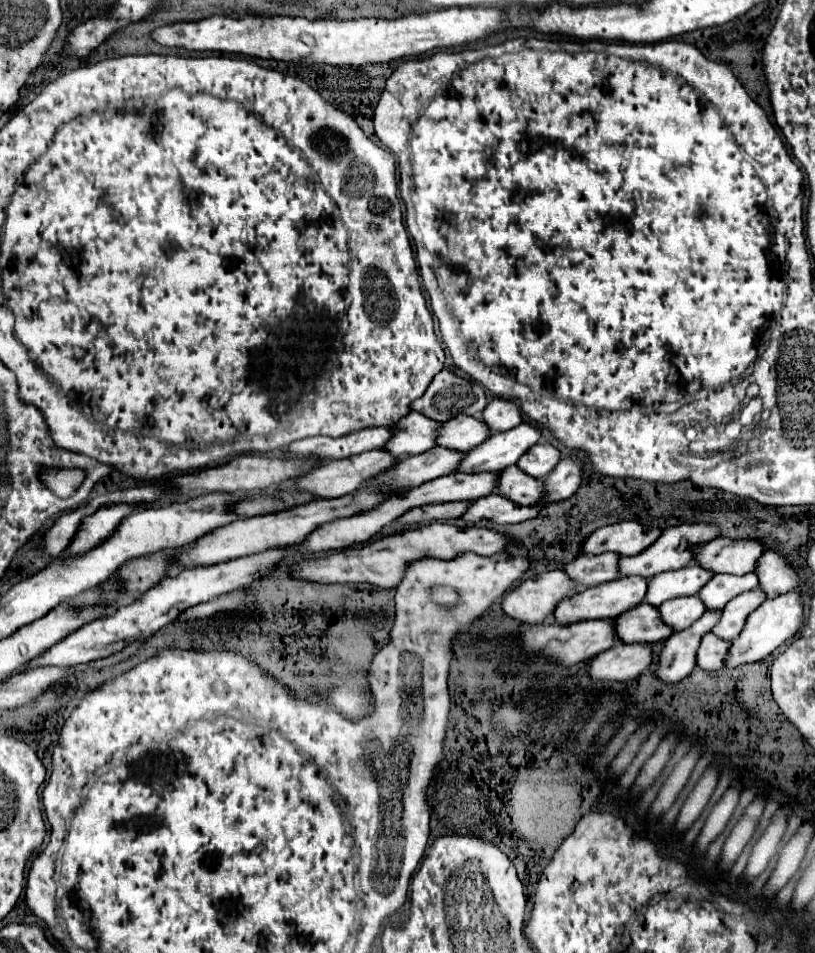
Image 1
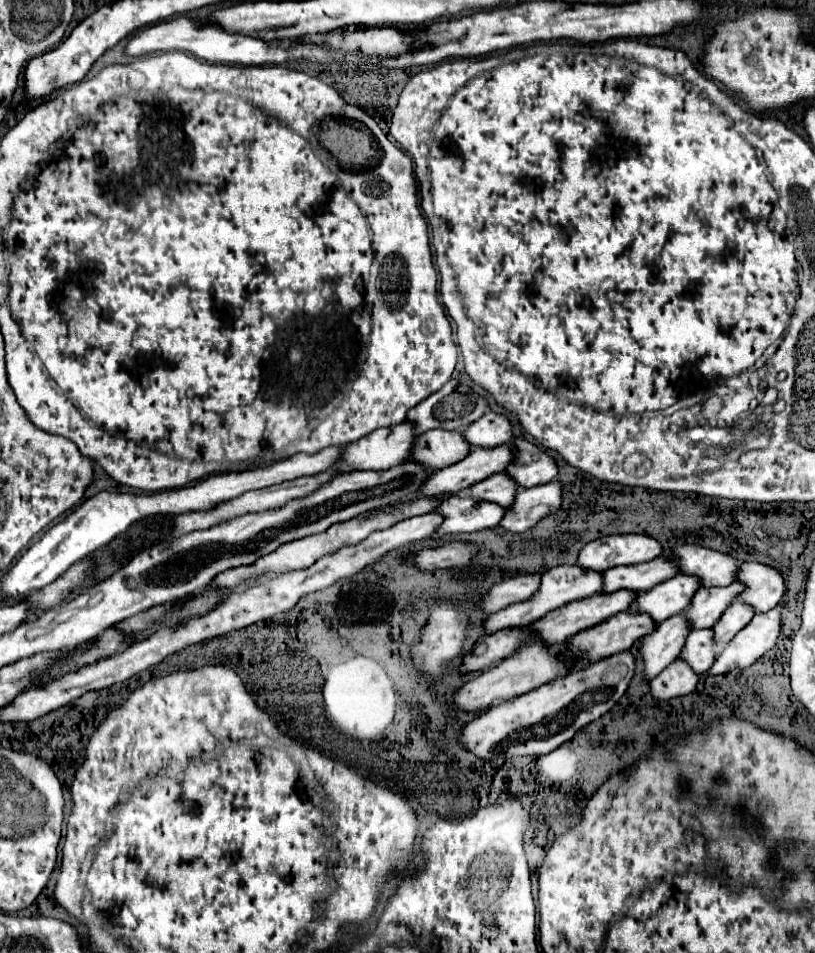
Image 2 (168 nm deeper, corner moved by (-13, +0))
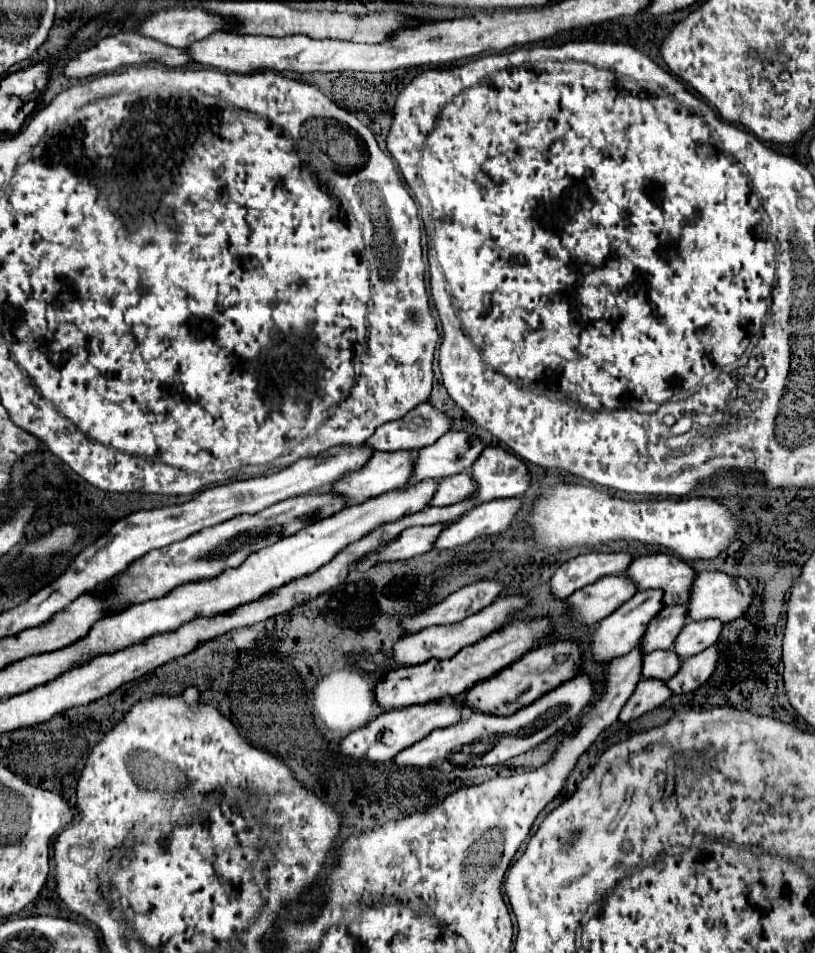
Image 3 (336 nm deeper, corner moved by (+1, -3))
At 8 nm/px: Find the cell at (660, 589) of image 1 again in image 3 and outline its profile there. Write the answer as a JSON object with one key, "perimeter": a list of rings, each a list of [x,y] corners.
{"perimeter":[[[647,589],[647,591],[637,591],[627,603],[623,603],[617,613],[611,613],[605,617],[599,627],[595,629],[591,637],[591,655],[595,663],[609,663],[621,655],[627,655],[631,649],[635,649],[647,629],[647,623],[663,609],[661,605],[661,591],[659,589]]]}

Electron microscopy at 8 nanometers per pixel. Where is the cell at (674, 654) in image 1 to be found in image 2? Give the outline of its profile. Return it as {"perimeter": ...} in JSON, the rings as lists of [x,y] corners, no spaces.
{"perimeter":[[[677,658],[661,674],[657,674],[649,684],[657,700],[669,700],[675,696],[685,696],[695,690],[699,676],[691,670],[687,662]]]}

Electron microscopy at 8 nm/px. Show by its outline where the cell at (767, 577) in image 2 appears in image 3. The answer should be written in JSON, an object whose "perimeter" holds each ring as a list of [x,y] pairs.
{"perimeter":[[[697,573],[695,581],[689,591],[689,601],[687,601],[687,617],[693,621],[703,621],[703,619],[719,619],[723,623],[733,621],[749,609],[749,603],[753,599],[753,591],[745,579],[731,577],[725,573]]]}

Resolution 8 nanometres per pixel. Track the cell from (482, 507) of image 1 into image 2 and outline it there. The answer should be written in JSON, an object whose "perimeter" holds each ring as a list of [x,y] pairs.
{"perimeter":[[[451,496],[443,506],[437,508],[445,516],[445,522],[435,530],[433,536],[477,532],[483,528],[493,528],[503,520],[505,508],[481,498],[461,498]]]}

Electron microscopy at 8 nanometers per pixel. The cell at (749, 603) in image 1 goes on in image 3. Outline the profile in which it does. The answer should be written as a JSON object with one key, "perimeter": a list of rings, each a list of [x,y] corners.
{"perimeter":[[[705,619],[705,621],[689,621],[683,625],[681,633],[675,639],[673,651],[679,653],[681,659],[693,657],[701,651],[705,651],[707,647],[711,647],[719,633],[721,633],[723,623],[717,619]]]}

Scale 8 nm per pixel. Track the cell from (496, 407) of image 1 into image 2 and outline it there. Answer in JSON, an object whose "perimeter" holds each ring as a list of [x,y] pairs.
{"perimeter":[[[487,412],[479,418],[479,422],[473,422],[465,430],[465,438],[471,446],[485,446],[493,448],[499,444],[505,444],[513,438],[513,426],[505,414],[499,412]]]}

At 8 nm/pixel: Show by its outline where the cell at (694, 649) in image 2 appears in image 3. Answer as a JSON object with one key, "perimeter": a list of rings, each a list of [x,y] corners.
{"perimeter":[[[653,651],[643,657],[641,675],[643,679],[663,679],[673,677],[681,667],[681,661],[675,651]]]}

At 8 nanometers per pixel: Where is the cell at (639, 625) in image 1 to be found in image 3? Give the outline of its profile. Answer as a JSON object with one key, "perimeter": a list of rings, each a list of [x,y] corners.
{"perimeter":[[[557,641],[553,645],[533,649],[525,653],[521,659],[517,659],[513,665],[509,665],[507,669],[501,669],[501,673],[471,687],[463,695],[465,705],[469,705],[469,709],[473,711],[487,713],[487,715],[503,715],[503,717],[513,715],[521,707],[533,703],[541,695],[555,689],[559,683],[575,677],[579,669],[579,661],[581,661],[581,651],[571,641]]]}

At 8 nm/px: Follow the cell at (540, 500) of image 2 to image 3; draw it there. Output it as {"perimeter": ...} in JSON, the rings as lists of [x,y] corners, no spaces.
{"perimeter":[[[517,497],[481,503],[481,505],[473,507],[469,513],[465,513],[461,519],[451,523],[449,527],[445,527],[439,533],[437,543],[433,547],[435,549],[453,549],[453,547],[469,543],[471,539],[481,537],[481,535],[501,533],[511,525],[519,505],[521,505],[521,499],[517,499]]]}

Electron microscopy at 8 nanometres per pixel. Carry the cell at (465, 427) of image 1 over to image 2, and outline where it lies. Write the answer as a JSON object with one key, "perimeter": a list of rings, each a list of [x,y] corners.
{"perimeter":[[[427,430],[413,446],[411,460],[425,464],[431,470],[441,470],[463,460],[471,452],[471,446],[463,442],[459,430]]]}

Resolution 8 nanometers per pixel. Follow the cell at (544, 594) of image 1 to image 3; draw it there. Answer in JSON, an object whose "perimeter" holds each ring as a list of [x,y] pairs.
{"perimeter":[[[479,581],[479,583],[467,585],[459,591],[455,591],[445,601],[425,609],[425,613],[411,617],[409,621],[405,621],[405,625],[401,625],[401,629],[405,629],[405,633],[417,633],[429,625],[457,623],[457,621],[481,611],[483,607],[491,605],[497,599],[497,595],[501,593],[501,589],[503,589],[503,585],[499,585],[495,581]]]}

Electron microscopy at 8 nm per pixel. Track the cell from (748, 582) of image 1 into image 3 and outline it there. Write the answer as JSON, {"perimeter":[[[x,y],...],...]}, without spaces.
{"perimeter":[[[673,605],[673,607],[663,607],[653,621],[649,621],[645,635],[641,637],[639,649],[641,653],[651,653],[655,649],[671,649],[675,637],[683,629],[687,619],[687,607],[685,605]]]}

